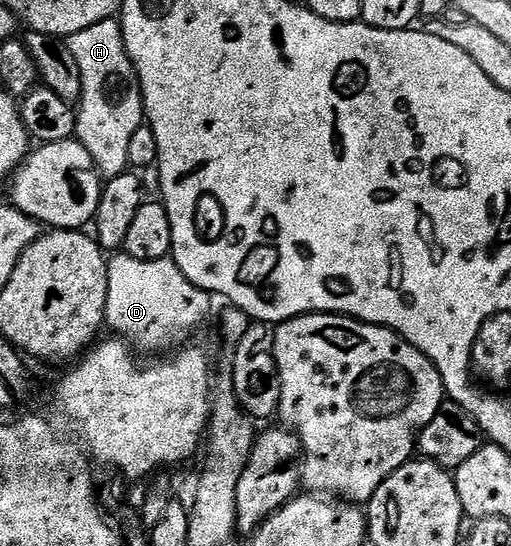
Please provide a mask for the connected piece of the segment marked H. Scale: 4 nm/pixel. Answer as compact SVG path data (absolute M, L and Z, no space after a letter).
M107 19L67 36L69 52L80 65L82 96L77 103L76 139L93 157L102 177L115 178L129 168L130 137L144 125L146 110L136 68L125 48L122 23Z

